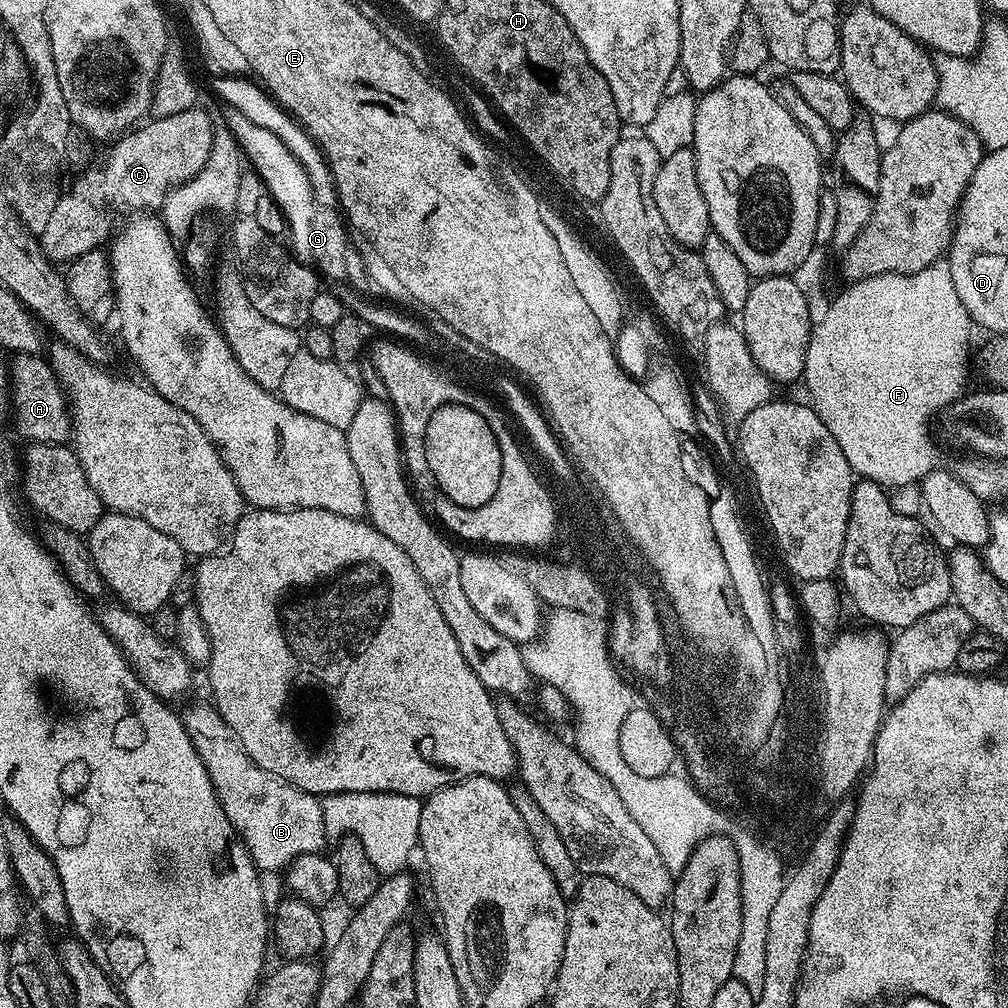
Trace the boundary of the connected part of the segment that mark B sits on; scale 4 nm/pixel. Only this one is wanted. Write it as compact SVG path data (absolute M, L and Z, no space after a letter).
M211 703L192 704L188 709L183 709L182 719L186 734L190 734L190 742L194 742L194 750L198 750L198 758L202 758L202 766L206 766L206 774L210 774L210 782L216 791L218 802L226 814L226 818L232 823L232 829L238 834L238 838L248 848L252 861L261 873L281 873L284 869L296 861L299 856L319 853L326 843L324 834L324 815L322 803L309 792L303 792L301 788L294 787L290 782L262 770L246 754L246 750L240 745L240 740L226 726L221 718L219 710Z

